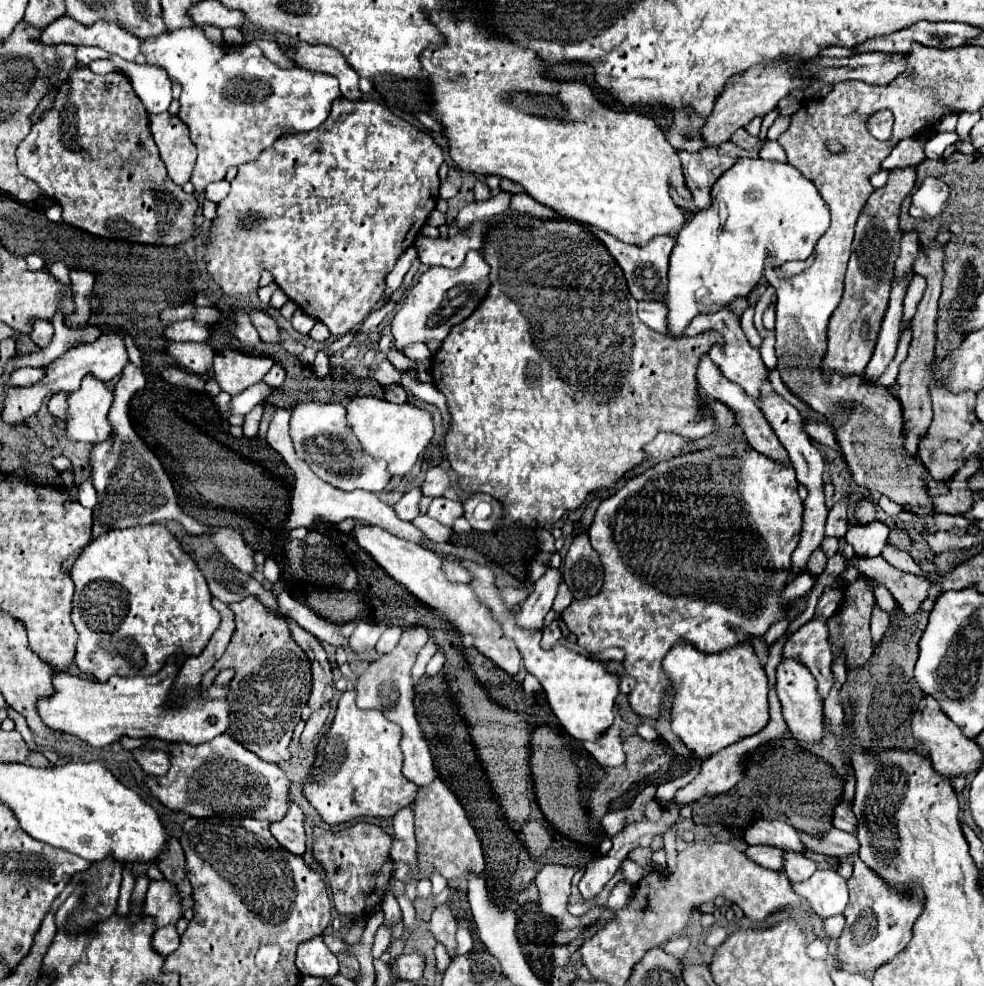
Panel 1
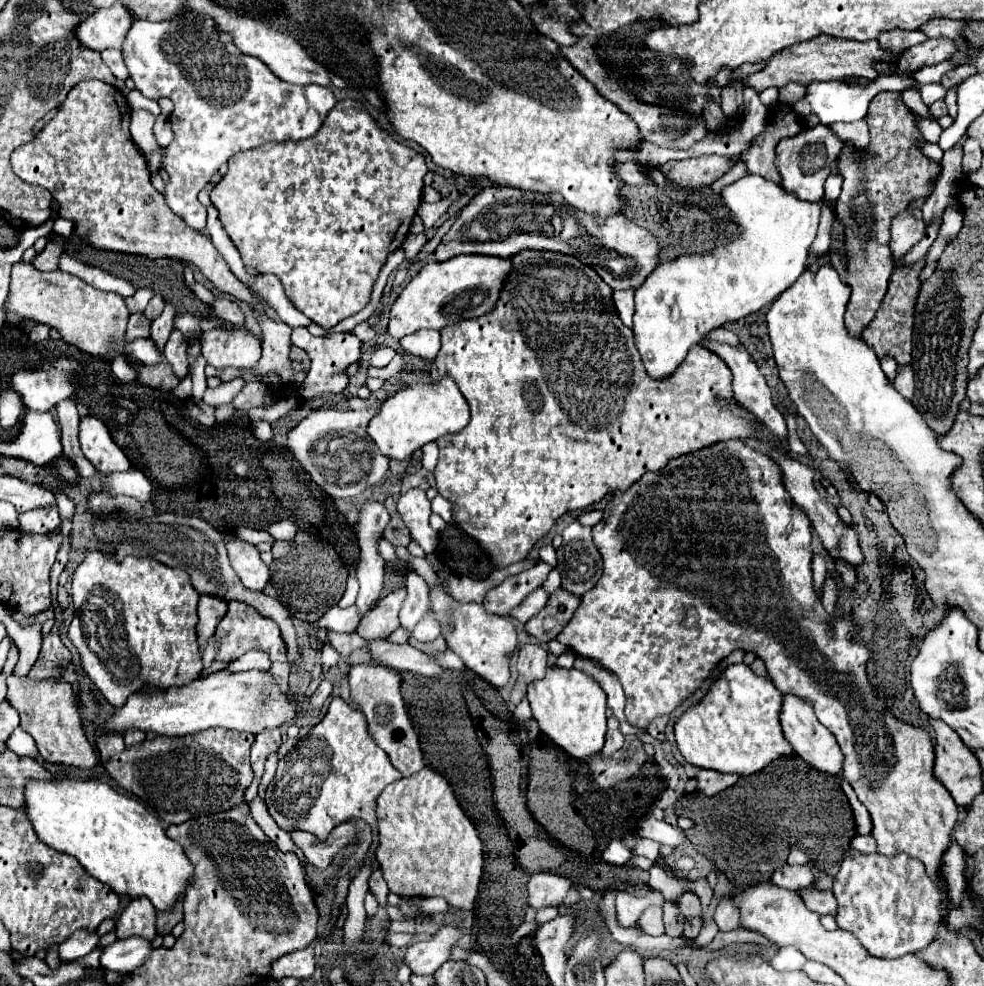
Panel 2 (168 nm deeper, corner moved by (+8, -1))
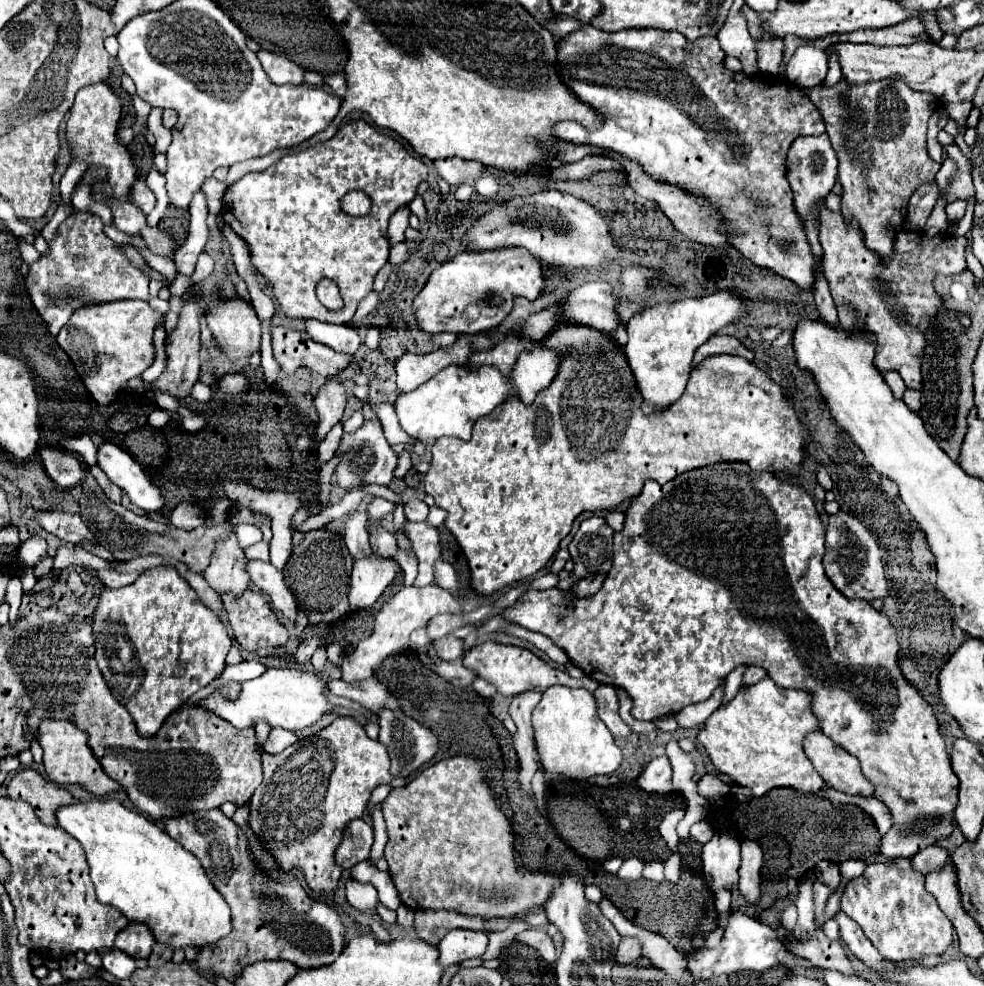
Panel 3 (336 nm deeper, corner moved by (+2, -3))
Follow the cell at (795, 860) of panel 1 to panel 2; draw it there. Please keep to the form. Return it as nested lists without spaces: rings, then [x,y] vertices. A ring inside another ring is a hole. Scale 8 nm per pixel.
[[[813,883],[809,887],[801,887],[799,891],[805,899],[805,905],[809,905],[809,909],[815,909],[815,913],[819,915],[827,915],[827,913],[835,915],[837,901],[833,897],[833,891],[821,891]]]

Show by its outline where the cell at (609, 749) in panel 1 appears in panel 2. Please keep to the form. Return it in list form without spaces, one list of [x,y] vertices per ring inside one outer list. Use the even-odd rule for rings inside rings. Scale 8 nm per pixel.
[[[615,717],[607,719],[607,737],[605,737],[605,745],[597,755],[613,755],[617,749],[621,749],[623,745],[623,733],[619,731],[619,721]]]

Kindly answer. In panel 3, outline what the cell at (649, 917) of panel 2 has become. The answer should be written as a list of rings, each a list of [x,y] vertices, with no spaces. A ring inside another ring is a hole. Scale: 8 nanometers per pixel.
[[[631,937],[621,939],[621,943],[619,943],[619,953],[617,953],[615,961],[617,961],[619,965],[631,965],[631,963],[635,963],[639,957],[641,957],[641,945],[639,945],[639,941],[637,941],[637,939],[631,939]]]

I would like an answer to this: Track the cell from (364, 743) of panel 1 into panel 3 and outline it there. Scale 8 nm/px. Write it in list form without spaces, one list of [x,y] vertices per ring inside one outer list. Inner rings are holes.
[[[337,717],[323,731],[299,739],[277,755],[263,753],[263,781],[249,803],[249,827],[269,851],[279,871],[299,869],[307,885],[325,895],[334,890],[343,873],[335,861],[335,845],[353,819],[367,811],[371,793],[381,783],[402,787],[406,779],[389,773],[389,755],[383,743],[367,737],[351,717]]]

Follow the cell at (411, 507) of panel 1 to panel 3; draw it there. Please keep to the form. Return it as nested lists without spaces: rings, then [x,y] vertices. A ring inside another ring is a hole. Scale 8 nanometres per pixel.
[[[375,497],[369,503],[369,515],[375,517],[375,519],[383,519],[383,515],[393,513],[393,509],[395,509],[395,503],[387,501],[387,499],[381,499],[381,497]]]

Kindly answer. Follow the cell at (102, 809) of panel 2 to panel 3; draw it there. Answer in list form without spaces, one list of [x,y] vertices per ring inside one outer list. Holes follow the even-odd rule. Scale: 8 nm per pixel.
[[[117,799],[109,801],[79,801],[57,811],[59,827],[73,835],[87,853],[91,879],[97,889],[97,899],[101,903],[117,907],[129,921],[145,923],[157,943],[165,943],[171,949],[185,947],[207,947],[215,945],[231,933],[231,913],[229,905],[221,893],[211,885],[199,859],[185,851],[181,843],[171,839],[163,829],[147,821],[143,815],[125,809]]]

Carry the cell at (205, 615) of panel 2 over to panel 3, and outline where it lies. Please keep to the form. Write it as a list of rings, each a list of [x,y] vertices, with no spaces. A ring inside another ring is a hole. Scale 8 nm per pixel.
[[[231,529],[227,539],[215,541],[213,557],[209,567],[205,569],[203,577],[205,581],[217,591],[229,591],[235,595],[241,595],[249,587],[249,575],[245,571],[245,555],[239,547],[239,541]]]

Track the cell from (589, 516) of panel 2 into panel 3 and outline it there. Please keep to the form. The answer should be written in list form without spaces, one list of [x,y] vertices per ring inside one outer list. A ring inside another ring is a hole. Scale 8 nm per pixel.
[[[609,512],[605,516],[607,524],[614,530],[614,532],[619,532],[622,530],[624,525],[625,515],[621,512]]]

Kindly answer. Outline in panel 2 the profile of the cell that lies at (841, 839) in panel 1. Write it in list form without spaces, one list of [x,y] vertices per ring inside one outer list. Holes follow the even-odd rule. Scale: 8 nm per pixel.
[[[871,835],[865,837],[853,837],[849,843],[851,849],[859,851],[859,853],[875,853],[875,839]]]

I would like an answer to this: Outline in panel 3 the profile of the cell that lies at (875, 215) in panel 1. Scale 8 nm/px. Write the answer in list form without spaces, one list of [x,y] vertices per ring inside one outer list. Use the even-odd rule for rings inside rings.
[[[845,77],[839,79],[839,83],[835,83],[833,87],[827,87],[825,83],[819,83],[815,87],[811,87],[811,93],[809,93],[809,99],[815,103],[815,107],[821,111],[823,115],[823,121],[827,125],[827,135],[831,137],[831,143],[833,143],[833,149],[837,151],[837,157],[839,157],[839,175],[837,175],[837,181],[843,185],[843,195],[841,195],[841,211],[847,219],[857,219],[859,221],[859,227],[863,229],[865,233],[865,243],[871,251],[877,251],[877,255],[881,255],[883,259],[889,259],[893,255],[893,235],[895,235],[895,229],[887,229],[889,225],[901,225],[905,215],[907,215],[907,205],[909,205],[909,199],[913,195],[913,191],[929,181],[929,179],[935,179],[935,173],[939,171],[941,165],[933,163],[929,159],[929,153],[927,153],[927,121],[929,117],[941,107],[941,101],[931,95],[931,93],[919,93],[919,91],[913,91],[909,89],[905,83],[897,81],[897,79],[879,79],[879,81],[869,81],[869,83],[863,83],[863,85],[853,85],[853,83],[847,83]]]

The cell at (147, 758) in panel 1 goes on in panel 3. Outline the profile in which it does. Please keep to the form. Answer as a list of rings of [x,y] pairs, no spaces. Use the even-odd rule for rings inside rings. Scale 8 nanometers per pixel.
[[[173,567],[147,569],[135,583],[121,589],[103,587],[101,599],[91,617],[97,647],[95,659],[101,673],[111,685],[111,693],[135,719],[137,731],[143,737],[153,737],[171,711],[185,705],[225,669],[225,655],[231,647],[225,625],[209,607],[205,607],[199,595]]]

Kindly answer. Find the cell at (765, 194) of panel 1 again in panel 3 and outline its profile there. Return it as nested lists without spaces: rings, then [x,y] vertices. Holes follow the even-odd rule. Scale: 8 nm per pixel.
[[[711,291],[701,299],[681,299],[675,303],[661,303],[657,307],[645,309],[641,315],[633,317],[627,325],[629,341],[625,345],[625,357],[635,377],[637,391],[641,393],[645,415],[673,405],[685,391],[691,361],[695,351],[719,329],[727,327],[741,313],[747,311],[747,303],[729,291]]]

